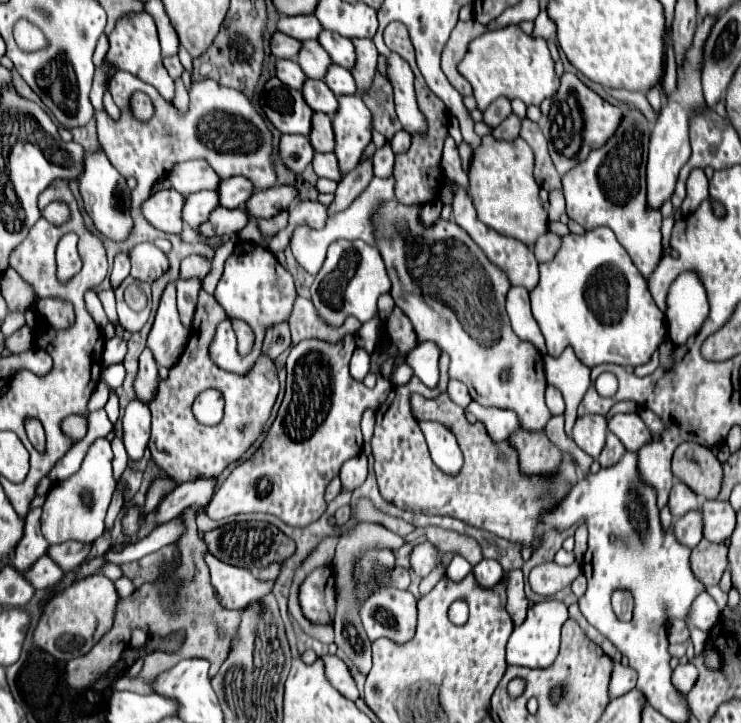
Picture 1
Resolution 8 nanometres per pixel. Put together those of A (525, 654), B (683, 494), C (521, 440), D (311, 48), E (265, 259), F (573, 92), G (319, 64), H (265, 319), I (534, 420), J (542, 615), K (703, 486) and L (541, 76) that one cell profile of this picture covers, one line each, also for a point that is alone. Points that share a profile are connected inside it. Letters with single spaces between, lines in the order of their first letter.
A J
B
C
D G
E H
F
I
K
L

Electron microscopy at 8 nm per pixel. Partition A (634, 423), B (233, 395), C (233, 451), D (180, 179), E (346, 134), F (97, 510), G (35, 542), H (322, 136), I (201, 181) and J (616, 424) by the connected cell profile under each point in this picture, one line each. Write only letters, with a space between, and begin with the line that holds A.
A J
B C
D I
E
F
G
H

